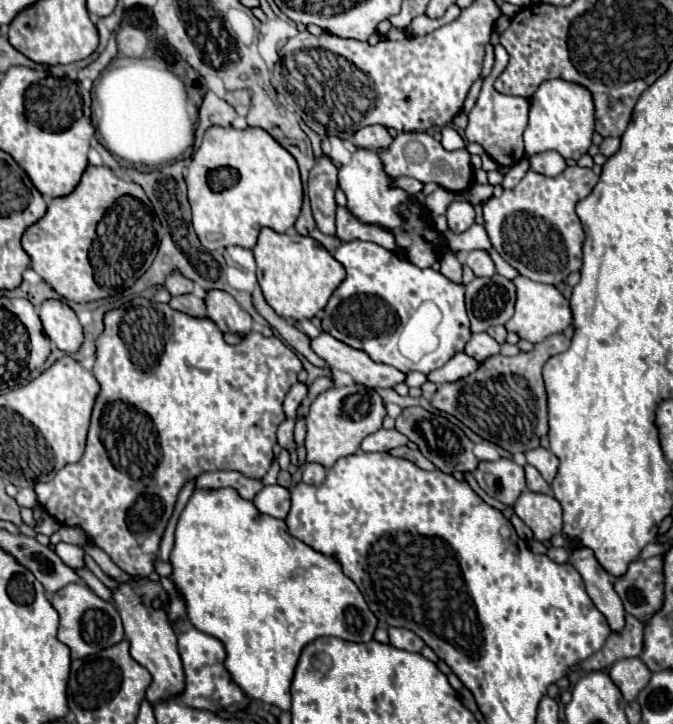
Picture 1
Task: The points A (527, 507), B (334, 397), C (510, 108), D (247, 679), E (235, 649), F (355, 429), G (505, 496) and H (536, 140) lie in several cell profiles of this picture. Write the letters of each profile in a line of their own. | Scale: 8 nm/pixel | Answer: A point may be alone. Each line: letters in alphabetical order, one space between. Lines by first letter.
A
B F
C
D E
G
H

